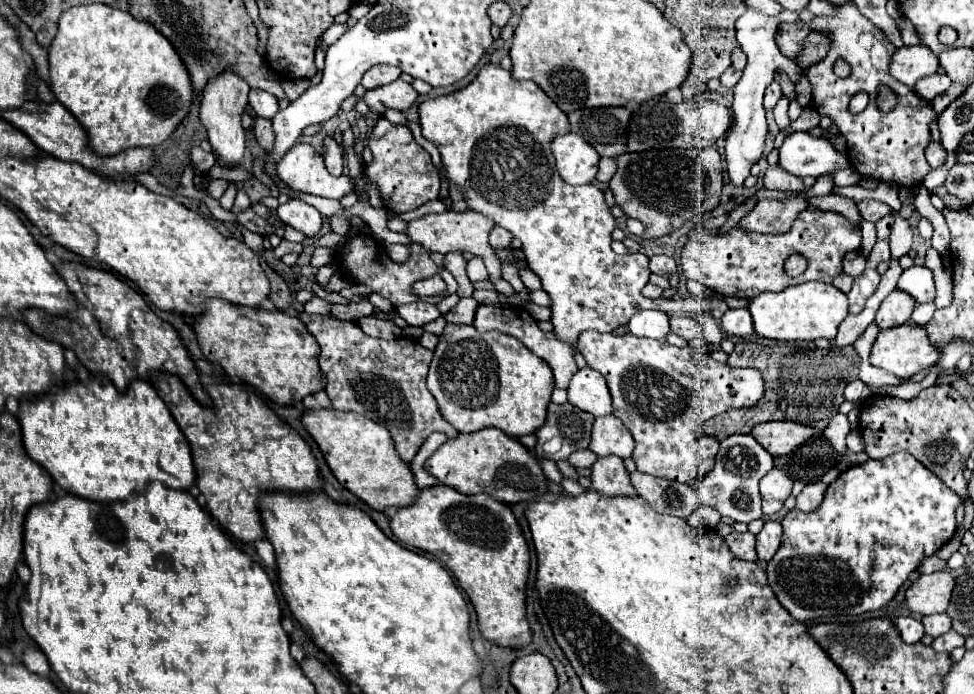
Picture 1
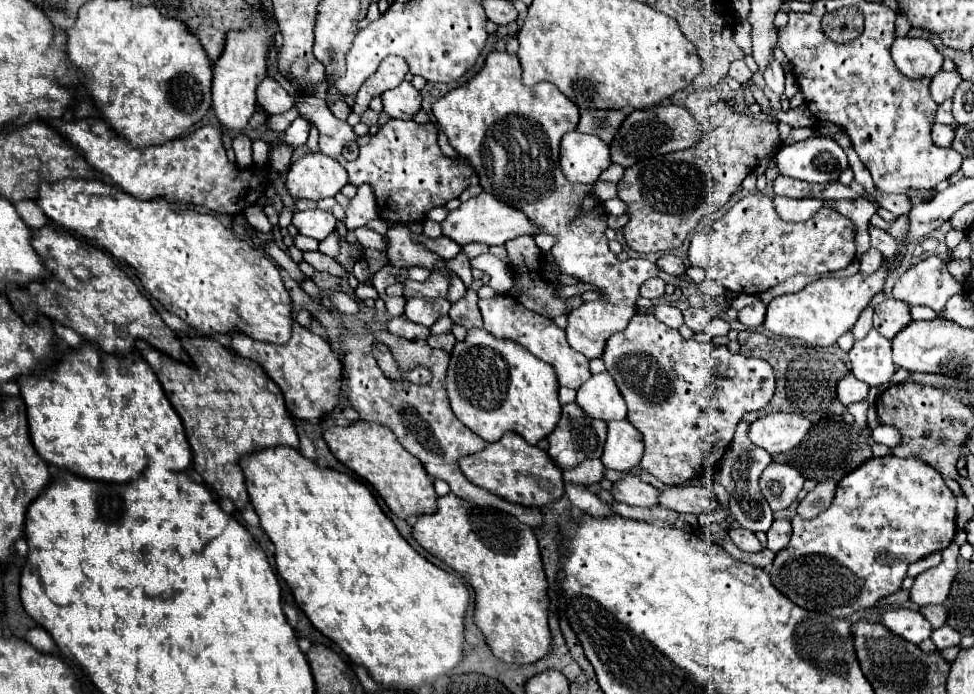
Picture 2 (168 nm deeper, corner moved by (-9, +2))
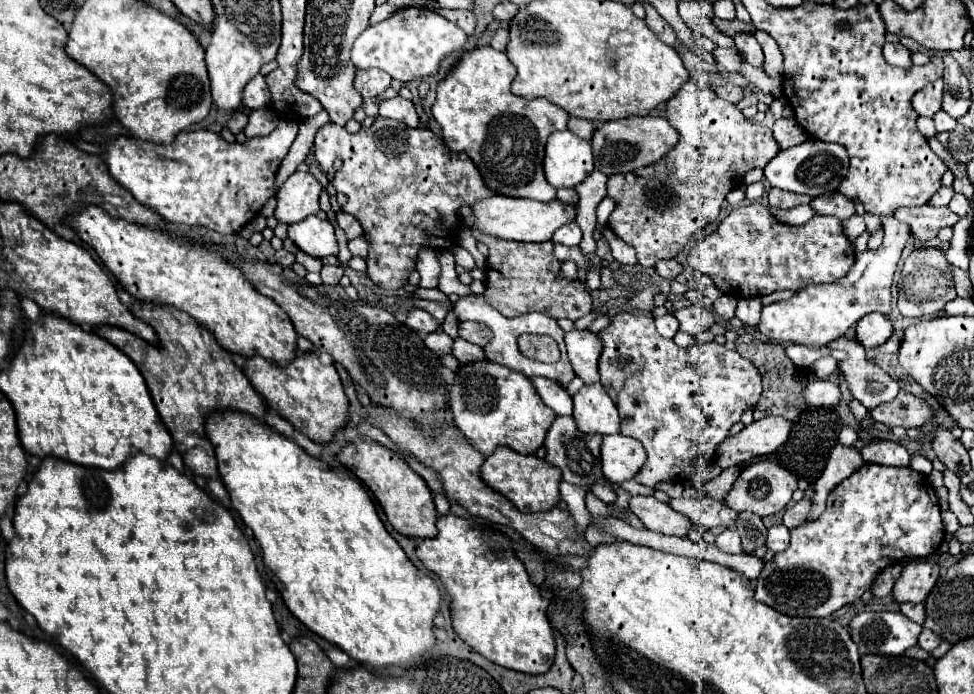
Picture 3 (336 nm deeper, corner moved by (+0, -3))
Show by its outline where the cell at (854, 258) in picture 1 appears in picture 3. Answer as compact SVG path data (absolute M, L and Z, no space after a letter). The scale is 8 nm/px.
M833 192L833 194L821 194L817 198L811 200L809 204L817 214L821 216L835 216L835 218L851 218L855 214L855 206L849 198L845 198L843 194L839 192Z

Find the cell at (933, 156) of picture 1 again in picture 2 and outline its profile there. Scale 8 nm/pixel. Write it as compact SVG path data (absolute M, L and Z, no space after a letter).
M936 123L936 125L932 127L932 139L934 139L938 145L942 145L942 147L950 147L950 141L954 141L954 127Z

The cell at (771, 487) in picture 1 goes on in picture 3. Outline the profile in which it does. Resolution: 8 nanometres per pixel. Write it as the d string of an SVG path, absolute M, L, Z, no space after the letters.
M763 460L763 462L749 464L741 470L737 482L733 484L733 488L725 500L725 504L733 510L749 510L749 512L755 512L755 514L765 518L765 516L783 512L789 506L791 494L795 490L797 490L797 478L791 472L781 468L777 462Z

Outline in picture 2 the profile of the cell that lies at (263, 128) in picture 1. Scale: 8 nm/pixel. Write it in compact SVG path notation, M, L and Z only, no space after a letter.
M276 145L272 151L270 151L270 167L278 173L284 173L288 171L292 163L292 149L288 145Z

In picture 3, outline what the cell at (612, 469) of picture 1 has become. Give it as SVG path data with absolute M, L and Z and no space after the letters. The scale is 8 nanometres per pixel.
M631 496L629 508L643 522L645 528L669 534L669 536L687 536L691 522L689 518L675 512L669 504L655 500L653 496Z

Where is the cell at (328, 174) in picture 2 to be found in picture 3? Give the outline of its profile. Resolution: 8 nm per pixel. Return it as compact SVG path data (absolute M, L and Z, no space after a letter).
M297 170L277 190L275 218L285 224L299 222L319 210L319 194L323 192L321 182L311 174Z

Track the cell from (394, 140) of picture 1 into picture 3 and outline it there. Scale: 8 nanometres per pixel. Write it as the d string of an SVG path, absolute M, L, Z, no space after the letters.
M375 118L369 130L361 128L357 134L349 134L343 126L337 124L325 124L315 134L315 158L325 172L333 168L333 162L337 158L343 160L343 166L333 176L333 186L337 192L343 192L347 196L345 212L353 214L361 222L365 238L371 244L367 256L367 276L385 290L397 290L407 284L407 276L415 270L419 248L429 246L437 252L443 252L455 246L457 210L463 202L471 206L481 198L493 196L465 152L449 152L443 140L431 130L409 128L397 120Z

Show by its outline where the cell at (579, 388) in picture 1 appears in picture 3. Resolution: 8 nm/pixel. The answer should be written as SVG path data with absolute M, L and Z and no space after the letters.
M599 382L583 386L573 396L573 418L577 422L577 428L585 434L619 432L617 406Z

